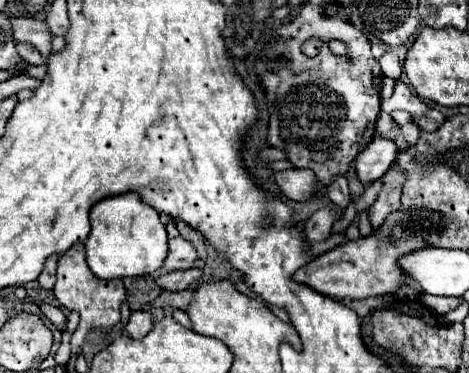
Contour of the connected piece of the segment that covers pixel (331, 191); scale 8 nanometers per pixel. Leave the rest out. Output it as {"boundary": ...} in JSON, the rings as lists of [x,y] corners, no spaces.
{"boundary":[[[341,174],[341,176],[335,176],[333,180],[331,180],[331,184],[327,186],[327,194],[329,194],[329,198],[335,202],[335,204],[339,204],[339,206],[347,206],[347,202],[351,200],[351,196],[349,196],[349,188],[347,188],[347,178]]]}

